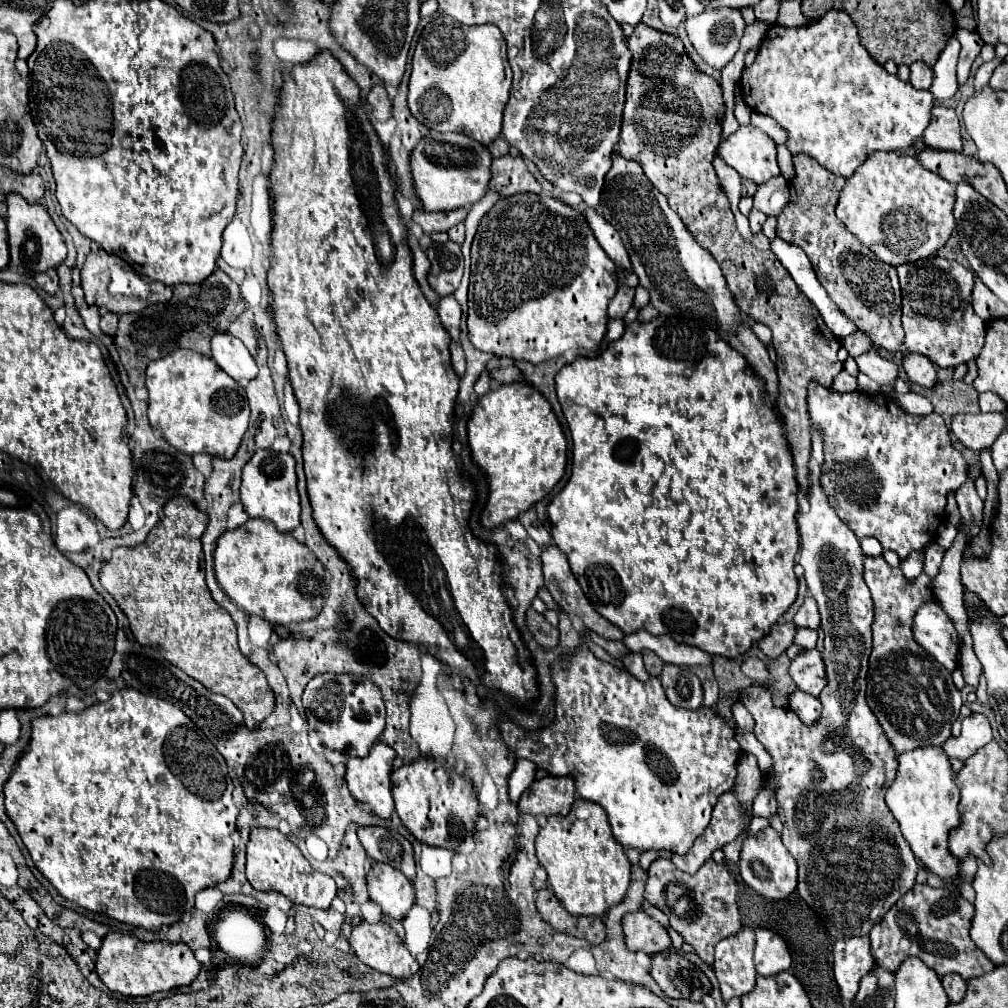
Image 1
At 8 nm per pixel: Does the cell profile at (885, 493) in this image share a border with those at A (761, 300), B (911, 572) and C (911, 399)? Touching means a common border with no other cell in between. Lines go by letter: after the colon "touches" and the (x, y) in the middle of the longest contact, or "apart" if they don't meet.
A: touches (806, 399)
B: touches (912, 552)
C: touches (906, 410)

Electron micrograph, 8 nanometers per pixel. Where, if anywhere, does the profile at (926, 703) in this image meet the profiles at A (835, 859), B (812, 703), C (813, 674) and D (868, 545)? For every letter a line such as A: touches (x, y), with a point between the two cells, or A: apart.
A: touches (868, 660)
B: apart
C: apart
D: touches (873, 556)

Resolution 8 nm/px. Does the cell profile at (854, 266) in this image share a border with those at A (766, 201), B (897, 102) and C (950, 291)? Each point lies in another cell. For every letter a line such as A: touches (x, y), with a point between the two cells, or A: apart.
A: touches (788, 200)
B: touches (821, 164)
C: touches (901, 308)

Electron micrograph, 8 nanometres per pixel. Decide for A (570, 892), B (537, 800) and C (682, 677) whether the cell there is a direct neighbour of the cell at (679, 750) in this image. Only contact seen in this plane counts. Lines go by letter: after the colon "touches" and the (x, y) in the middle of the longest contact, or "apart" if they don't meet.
A: touches (607, 818)
B: touches (567, 775)
C: touches (672, 702)

